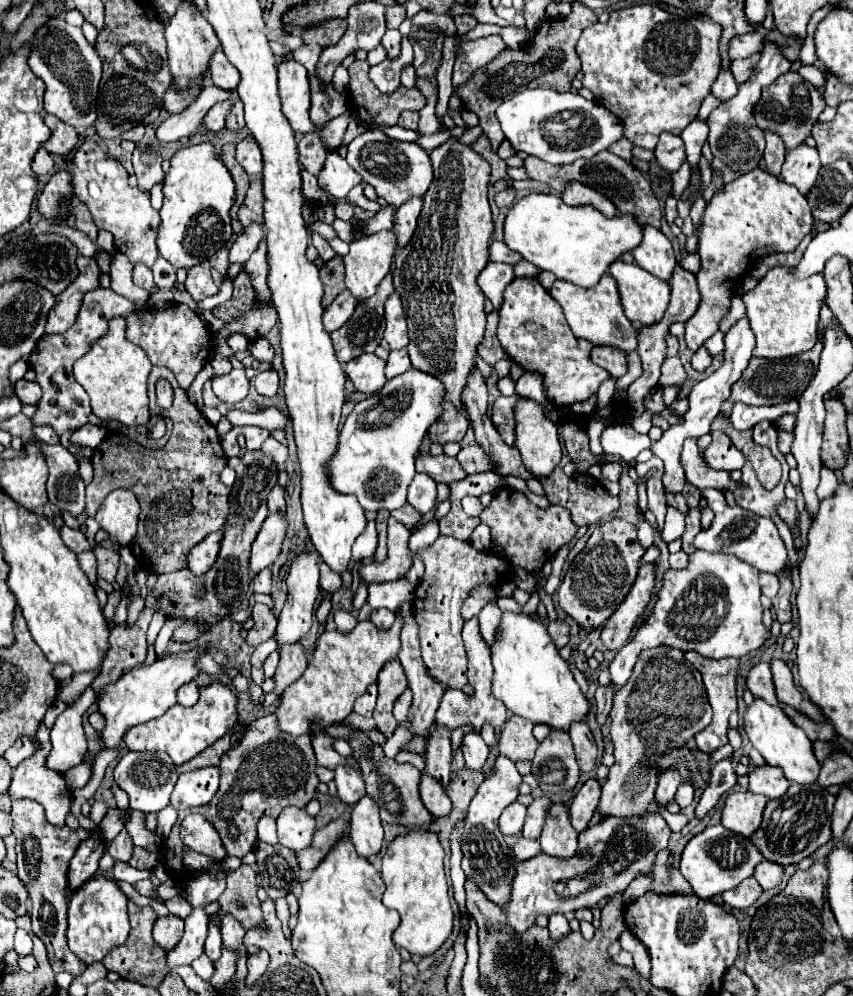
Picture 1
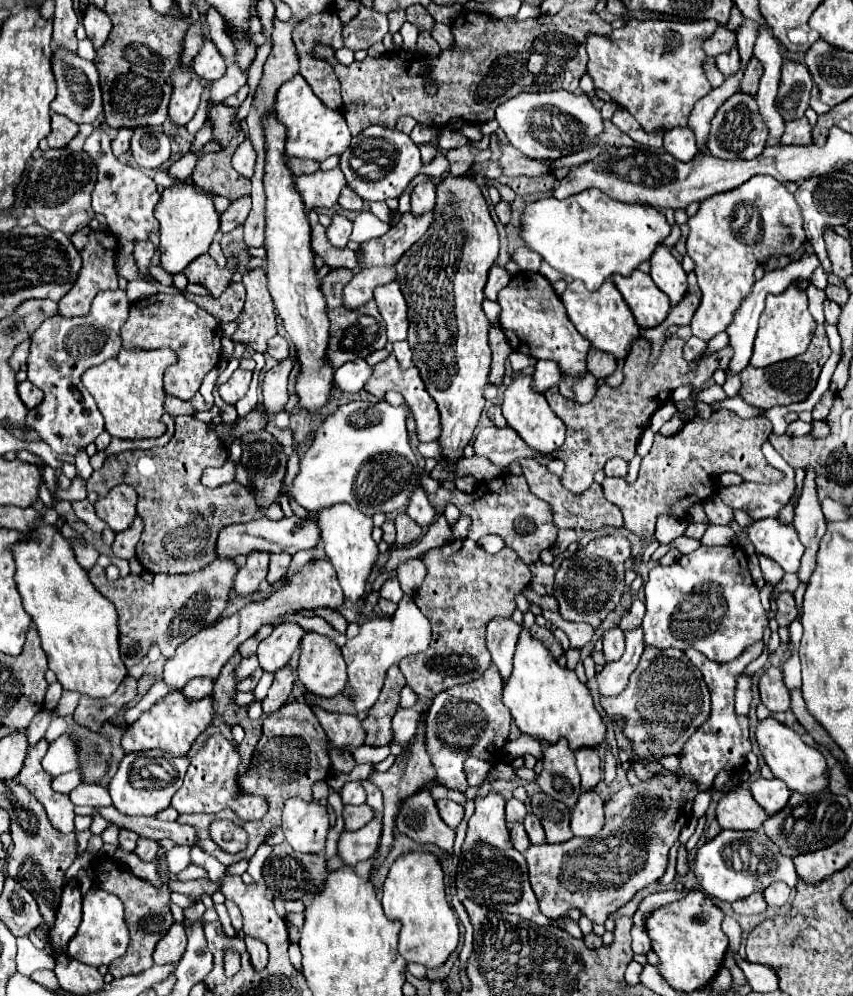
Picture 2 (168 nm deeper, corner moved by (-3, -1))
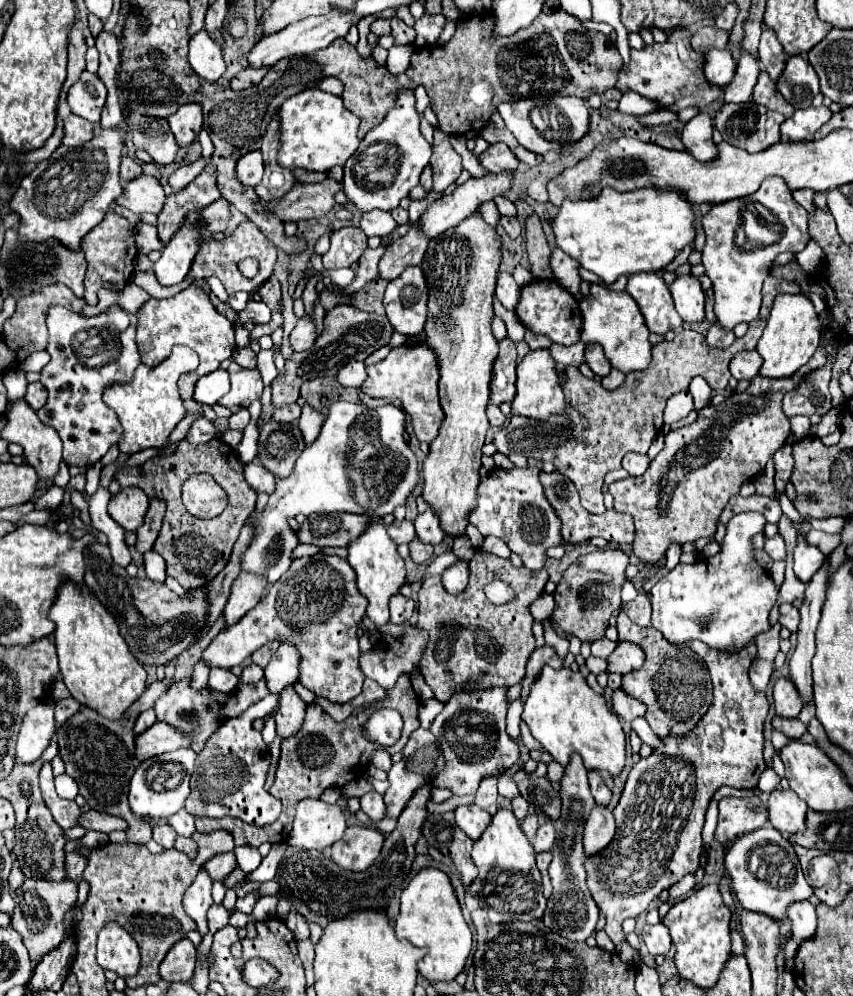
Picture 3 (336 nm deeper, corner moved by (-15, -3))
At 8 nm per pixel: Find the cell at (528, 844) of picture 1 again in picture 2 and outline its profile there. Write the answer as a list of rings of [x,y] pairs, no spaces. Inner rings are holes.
[[[513,823],[513,825],[509,827],[509,833],[511,833],[511,841],[513,841],[513,845],[517,847],[517,851],[525,853],[531,843],[529,843],[529,839],[527,839],[527,833],[525,833],[525,829],[523,829],[523,823]]]

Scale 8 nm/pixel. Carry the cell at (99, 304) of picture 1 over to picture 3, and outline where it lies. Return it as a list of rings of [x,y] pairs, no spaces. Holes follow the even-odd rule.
[[[53,305],[47,313],[49,343],[47,353],[51,361],[41,369],[41,383],[49,393],[45,407],[37,411],[37,417],[57,429],[63,441],[63,459],[67,465],[93,465],[99,461],[111,445],[115,445],[123,433],[113,409],[107,409],[101,395],[109,383],[127,383],[133,377],[139,361],[135,345],[135,317],[127,313],[129,325],[109,325],[107,313],[85,317],[65,307]]]

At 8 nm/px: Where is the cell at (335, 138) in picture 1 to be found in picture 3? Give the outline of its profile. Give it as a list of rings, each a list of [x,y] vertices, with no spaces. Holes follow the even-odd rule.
[[[317,87],[289,97],[279,109],[279,119],[283,145],[277,161],[287,169],[301,167],[309,171],[329,171],[335,165],[345,165],[359,145],[359,119],[345,109],[341,97],[329,95]]]

